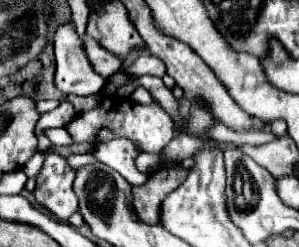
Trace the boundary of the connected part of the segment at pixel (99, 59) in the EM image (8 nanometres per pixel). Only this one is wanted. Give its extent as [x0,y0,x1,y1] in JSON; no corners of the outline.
[84,36,122,76]

